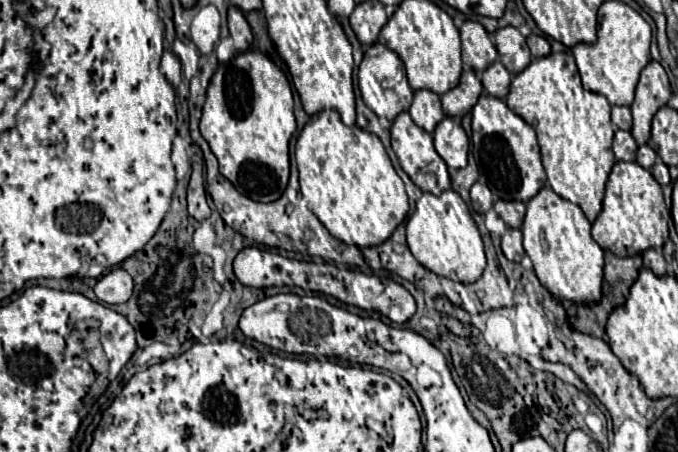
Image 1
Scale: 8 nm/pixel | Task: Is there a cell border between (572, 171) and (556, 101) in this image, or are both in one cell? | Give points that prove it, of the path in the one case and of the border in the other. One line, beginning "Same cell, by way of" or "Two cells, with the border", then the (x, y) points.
Same cell, by way of (574, 145)

